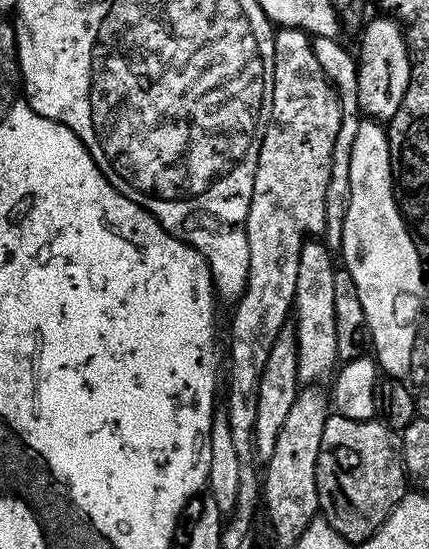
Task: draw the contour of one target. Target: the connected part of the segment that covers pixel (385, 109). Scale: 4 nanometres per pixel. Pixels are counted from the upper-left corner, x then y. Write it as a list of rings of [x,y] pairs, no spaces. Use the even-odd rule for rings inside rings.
[[[389,16],[380,17],[364,27],[365,35],[361,38],[361,54],[359,53],[357,67],[359,104],[362,115],[368,116],[372,121],[388,124],[399,112],[399,108],[403,108],[403,100],[411,84],[412,64],[401,23]]]

